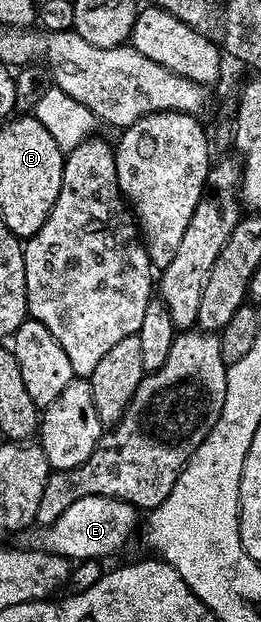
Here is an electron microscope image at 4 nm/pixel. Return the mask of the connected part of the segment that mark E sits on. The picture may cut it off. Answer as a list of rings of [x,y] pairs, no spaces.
[[[88,495],[84,499],[76,499],[72,507],[64,510],[64,515],[52,523],[31,528],[21,534],[21,544],[28,549],[41,549],[43,553],[52,553],[56,557],[64,557],[71,563],[79,561],[96,561],[107,559],[118,553],[126,545],[126,540],[140,525],[140,513],[134,506],[115,497]]]

